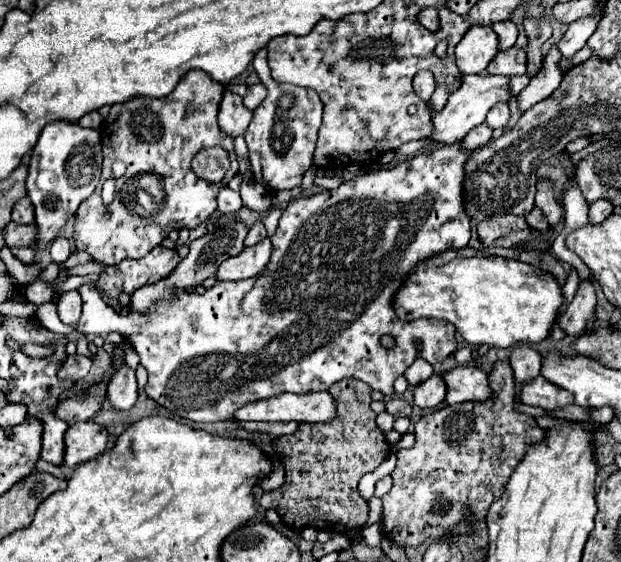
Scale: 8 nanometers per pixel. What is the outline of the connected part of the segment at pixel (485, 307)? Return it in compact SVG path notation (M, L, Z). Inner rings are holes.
M462 247L424 259L416 271L408 273L392 305L404 321L418 317L444 319L452 323L472 347L486 343L488 347L506 349L518 343L538 343L546 339L560 313L562 301L562 287L550 273L522 261Z

